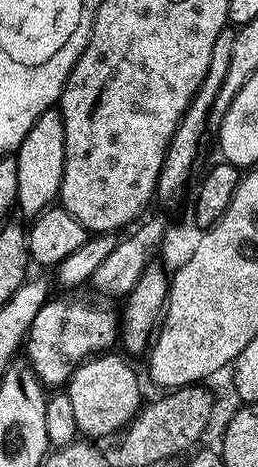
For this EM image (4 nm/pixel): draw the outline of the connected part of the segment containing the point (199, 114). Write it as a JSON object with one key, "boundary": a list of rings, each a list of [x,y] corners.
{"boundary":[[[230,27],[222,29],[220,35],[216,35],[216,47],[212,47],[212,63],[208,63],[208,75],[204,75],[192,103],[183,111],[180,123],[170,140],[156,190],[157,196],[159,198],[162,196],[170,205],[176,204],[181,199],[182,192],[185,191],[186,184],[189,183],[190,176],[193,175],[194,168],[198,165],[198,152],[202,149],[202,136],[205,135],[206,131],[208,132],[210,108],[224,84],[224,77],[228,73],[234,36],[235,30]]]}

